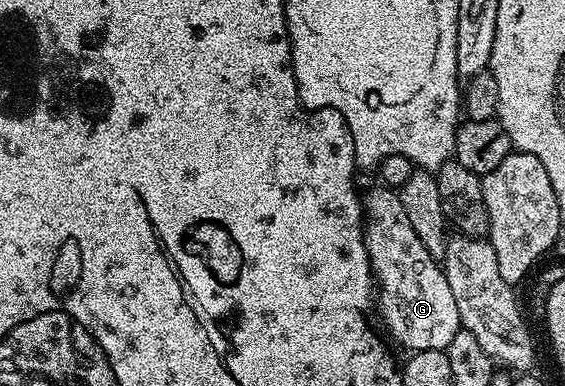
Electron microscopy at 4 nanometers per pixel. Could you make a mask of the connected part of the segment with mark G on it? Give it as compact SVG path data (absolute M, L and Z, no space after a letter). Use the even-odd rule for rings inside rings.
M376 185L369 192L363 195L363 230L365 233L365 248L369 254L369 264L373 270L373 278L375 280L375 303L381 306L381 319L385 322L385 327L389 330L388 338L398 343L401 347L406 347L406 352L414 351L444 351L447 345L451 345L451 337L455 337L455 333L462 330L461 318L459 317L459 309L455 306L455 296L451 293L451 285L447 285L447 277L443 270L442 264L438 260L433 259L431 253L427 251L425 245L419 239L415 230L411 227L411 223L407 219L407 212L403 207L398 192L384 185Z

